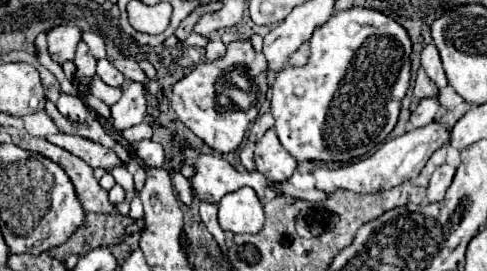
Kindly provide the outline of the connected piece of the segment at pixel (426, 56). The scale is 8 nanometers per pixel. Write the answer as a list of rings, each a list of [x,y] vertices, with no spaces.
[[[429,44],[425,46],[425,50],[421,52],[421,66],[425,68],[425,72],[429,74],[429,78],[439,86],[439,88],[445,88],[447,86],[447,76],[445,76],[445,70],[441,66],[441,58],[439,58],[439,50]]]

